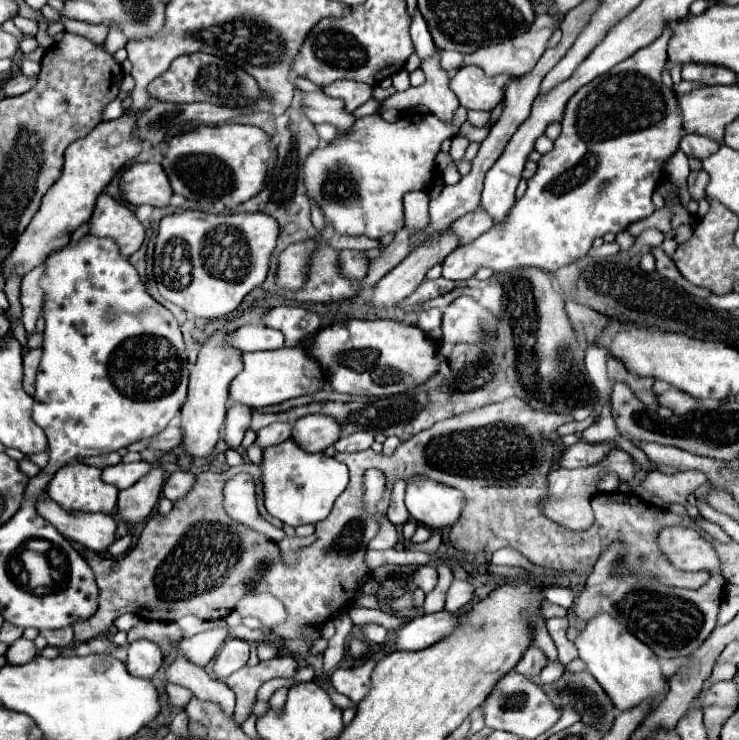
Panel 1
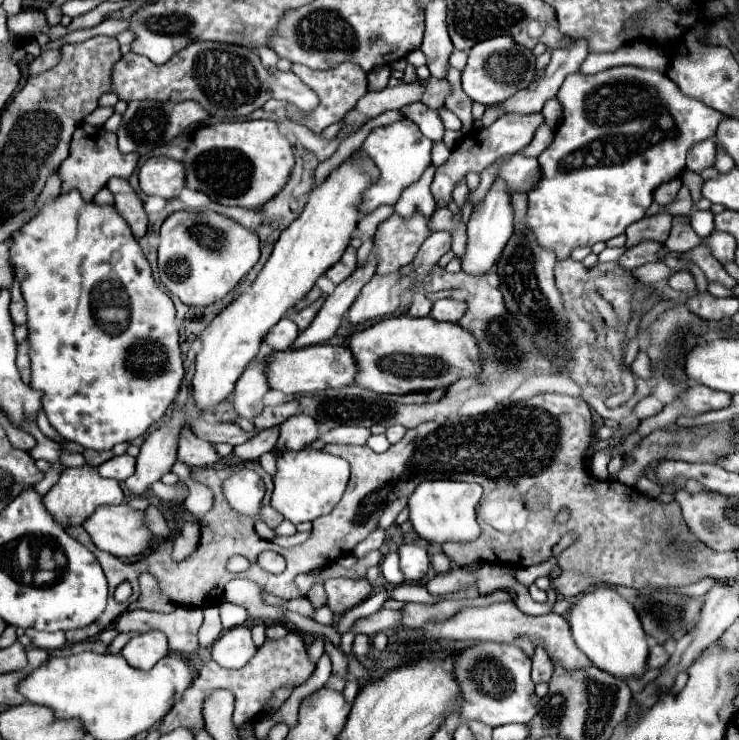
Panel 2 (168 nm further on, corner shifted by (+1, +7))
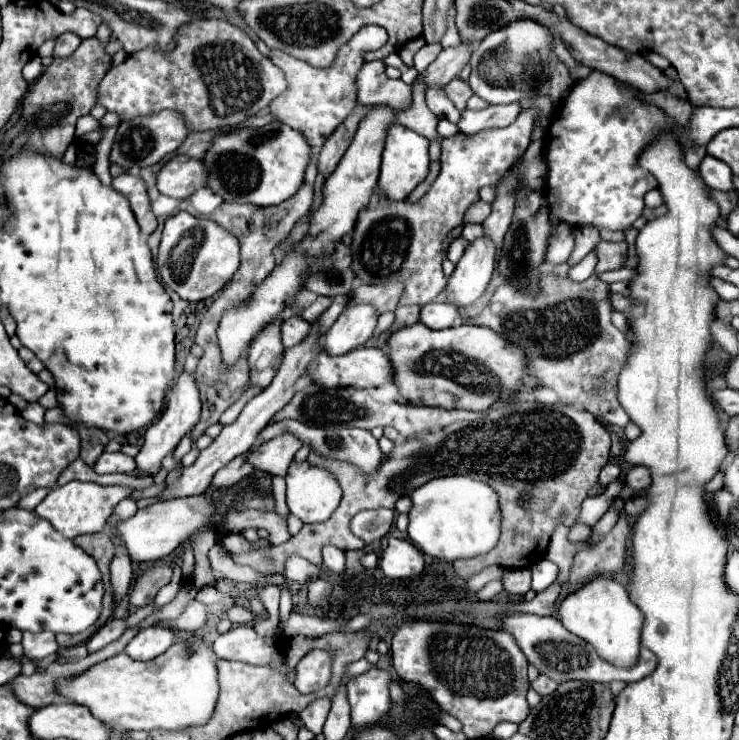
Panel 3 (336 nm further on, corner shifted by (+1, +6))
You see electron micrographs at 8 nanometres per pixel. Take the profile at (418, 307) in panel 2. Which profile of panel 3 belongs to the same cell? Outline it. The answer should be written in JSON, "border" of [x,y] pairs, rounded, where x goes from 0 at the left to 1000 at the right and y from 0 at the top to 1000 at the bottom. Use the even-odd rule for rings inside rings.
{"border":[[[541,414],[533,419],[536,424],[536,443],[547,443],[547,441],[558,441],[566,435],[566,424],[568,424],[568,416],[566,414]]]}

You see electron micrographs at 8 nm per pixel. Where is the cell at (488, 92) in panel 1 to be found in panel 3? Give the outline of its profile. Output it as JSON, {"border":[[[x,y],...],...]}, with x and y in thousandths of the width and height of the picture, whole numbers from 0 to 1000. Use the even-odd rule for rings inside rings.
{"border":[[[698,27],[690,35],[679,38],[677,43],[660,46],[650,62],[641,68],[636,89],[636,119],[644,130],[655,132],[660,141],[693,141],[709,132],[720,132],[728,127],[731,116],[742,108],[742,89],[744,89],[744,70],[747,70],[747,46],[739,35],[723,27]]]}

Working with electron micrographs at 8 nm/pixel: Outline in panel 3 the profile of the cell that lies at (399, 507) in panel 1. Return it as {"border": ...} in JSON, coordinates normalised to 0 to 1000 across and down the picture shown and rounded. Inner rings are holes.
{"border":[[[525,686],[490,689],[476,700],[474,716],[495,735],[503,735],[525,722],[530,705],[533,705],[533,689],[525,689]]]}

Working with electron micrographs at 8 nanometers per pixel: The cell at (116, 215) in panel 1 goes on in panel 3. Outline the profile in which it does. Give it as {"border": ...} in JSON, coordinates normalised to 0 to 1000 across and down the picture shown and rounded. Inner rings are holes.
{"border":[[[168,232],[152,243],[152,251],[176,270],[192,316],[198,316],[198,319],[206,316],[214,303],[211,303],[211,292],[206,289],[206,281],[203,281],[203,268],[200,268],[195,243],[189,238]]]}

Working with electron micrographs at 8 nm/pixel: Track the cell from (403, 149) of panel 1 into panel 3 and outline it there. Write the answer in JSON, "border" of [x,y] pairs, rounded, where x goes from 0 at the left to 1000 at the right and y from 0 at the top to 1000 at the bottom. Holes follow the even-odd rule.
{"border":[[[533,168],[525,176],[522,184],[522,197],[520,197],[520,216],[517,216],[517,230],[514,230],[514,262],[522,262],[525,268],[549,268],[576,238],[579,238],[579,189],[560,176]]]}

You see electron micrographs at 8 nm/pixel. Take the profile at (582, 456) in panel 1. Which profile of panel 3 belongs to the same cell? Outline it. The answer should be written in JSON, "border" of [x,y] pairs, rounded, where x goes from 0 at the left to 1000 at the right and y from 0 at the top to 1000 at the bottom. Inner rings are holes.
{"border":[[[834,649],[834,651],[828,651],[828,654],[820,659],[820,665],[815,665],[806,676],[790,676],[779,708],[796,708],[796,711],[804,711],[804,708],[815,700],[815,695],[823,692],[825,681],[836,673],[839,662],[842,662],[842,651]]]}

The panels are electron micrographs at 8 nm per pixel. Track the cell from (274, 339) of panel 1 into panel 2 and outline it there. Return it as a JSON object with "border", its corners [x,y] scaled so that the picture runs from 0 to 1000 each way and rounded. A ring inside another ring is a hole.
{"border":[[[382,428],[382,431],[360,450],[357,464],[365,466],[365,469],[373,472],[373,474],[387,474],[387,472],[392,472],[392,466],[401,461],[401,455],[403,455],[403,442],[401,442],[392,431]]]}

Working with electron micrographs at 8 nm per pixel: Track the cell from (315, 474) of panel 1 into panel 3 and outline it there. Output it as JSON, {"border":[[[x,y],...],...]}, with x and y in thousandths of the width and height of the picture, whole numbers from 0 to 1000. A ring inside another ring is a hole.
{"border":[[[395,624],[387,641],[387,654],[390,654],[390,665],[387,665],[387,678],[392,686],[392,695],[403,697],[409,705],[438,705],[444,703],[452,689],[460,681],[463,673],[463,662],[452,646],[449,638],[419,630],[417,624]]]}

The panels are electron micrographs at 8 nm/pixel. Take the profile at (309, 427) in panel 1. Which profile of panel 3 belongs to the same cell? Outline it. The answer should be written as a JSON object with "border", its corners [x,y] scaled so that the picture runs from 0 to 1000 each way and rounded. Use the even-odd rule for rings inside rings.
{"border":[[[382,586],[341,605],[333,614],[333,624],[338,624],[344,635],[387,643],[387,635],[398,622],[398,614],[406,608],[406,603],[409,597],[403,597],[403,592],[398,592],[395,586]]]}

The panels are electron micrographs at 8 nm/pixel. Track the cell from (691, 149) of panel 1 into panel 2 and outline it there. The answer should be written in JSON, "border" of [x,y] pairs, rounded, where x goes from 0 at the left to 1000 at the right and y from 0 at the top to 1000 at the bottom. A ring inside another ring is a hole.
{"border":[[[953,188],[947,193],[939,193],[931,201],[928,226],[945,234],[947,228],[966,223],[966,209],[969,209],[969,201],[966,201],[966,191],[963,188]]]}

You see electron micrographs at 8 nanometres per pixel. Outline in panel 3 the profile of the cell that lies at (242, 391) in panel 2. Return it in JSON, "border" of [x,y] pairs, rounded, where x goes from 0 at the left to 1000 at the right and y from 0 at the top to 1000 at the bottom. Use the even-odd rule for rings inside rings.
{"border":[[[382,427],[371,430],[357,446],[352,446],[338,465],[338,511],[341,522],[355,522],[360,524],[368,511],[373,508],[382,481],[384,481],[384,468],[382,468]]]}

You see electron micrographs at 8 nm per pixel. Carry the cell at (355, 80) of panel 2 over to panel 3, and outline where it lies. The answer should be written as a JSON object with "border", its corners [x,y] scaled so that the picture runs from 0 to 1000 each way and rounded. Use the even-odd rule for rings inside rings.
{"border":[[[493,35],[474,57],[468,57],[457,68],[449,89],[444,92],[425,92],[417,84],[384,73],[382,68],[365,68],[365,81],[384,97],[390,111],[390,119],[365,138],[365,154],[382,168],[390,168],[398,176],[409,176],[422,200],[436,200],[436,195],[474,157],[474,151],[482,143],[479,100],[484,97],[484,89],[490,89],[493,84],[490,70],[512,68],[520,57],[522,41],[517,41],[514,35]]]}

